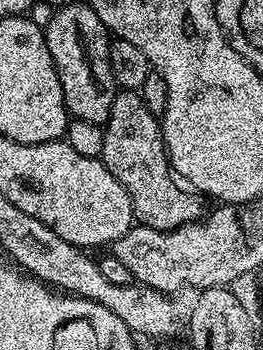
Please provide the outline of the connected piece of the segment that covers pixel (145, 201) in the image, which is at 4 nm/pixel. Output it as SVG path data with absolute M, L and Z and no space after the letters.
M132 89L115 92L102 134L104 151L100 160L128 191L137 224L153 229L175 229L189 225L203 216L203 198L176 180L166 157L166 146L162 143L159 118L148 111L148 107L142 102L141 92Z

